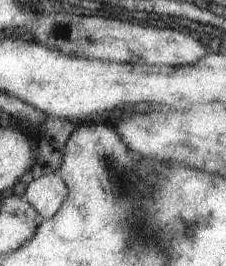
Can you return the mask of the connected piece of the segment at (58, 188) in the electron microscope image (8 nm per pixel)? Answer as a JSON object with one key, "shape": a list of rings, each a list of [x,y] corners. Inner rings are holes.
{"shape":[[[57,171],[37,177],[27,183],[21,199],[27,202],[42,219],[49,219],[61,205],[67,193],[66,185]]]}

